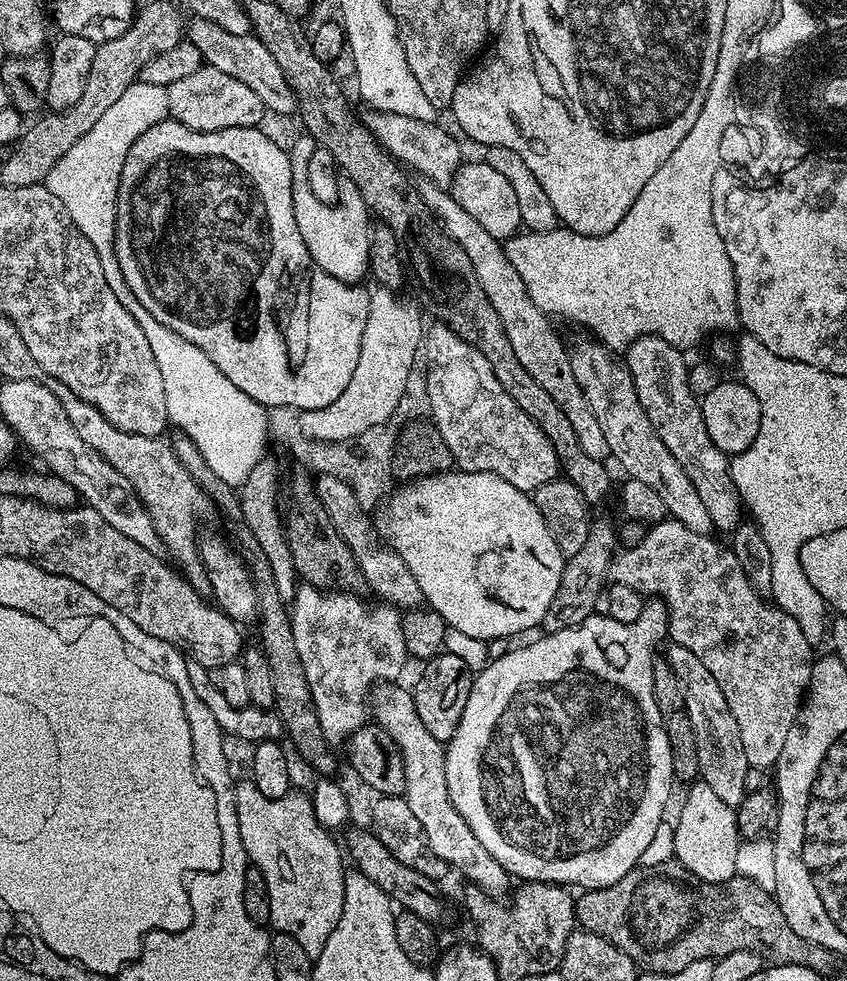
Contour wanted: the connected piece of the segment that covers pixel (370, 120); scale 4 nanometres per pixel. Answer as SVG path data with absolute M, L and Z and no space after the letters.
M365 111L362 123L376 141L405 169L413 168L417 177L434 182L445 190L451 189L454 174L462 163L460 157L460 144L444 128L439 128L439 123L418 118L406 118L406 114L390 114L389 112Z

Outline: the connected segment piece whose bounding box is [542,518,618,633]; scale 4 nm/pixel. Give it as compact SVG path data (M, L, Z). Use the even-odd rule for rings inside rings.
M592 520L590 534L586 534L586 543L578 554L567 557L562 570L562 582L558 582L558 590L546 609L544 623L545 633L558 630L570 630L570 626L578 626L586 618L590 618L596 612L598 598L605 591L608 580L608 567L613 556L618 551L618 532L608 520Z

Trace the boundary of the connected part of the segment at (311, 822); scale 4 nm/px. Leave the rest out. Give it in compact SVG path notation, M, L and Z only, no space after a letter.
M250 778L236 780L234 802L238 806L238 830L242 830L242 843L249 861L266 878L266 890L270 898L270 924L276 932L290 934L302 945L302 950L314 958L322 954L326 940L335 932L338 918L342 918L344 891L346 889L346 865L342 848L336 845L331 831L321 826L314 814L314 806L307 795L297 790L289 791L282 798L266 798L262 790Z

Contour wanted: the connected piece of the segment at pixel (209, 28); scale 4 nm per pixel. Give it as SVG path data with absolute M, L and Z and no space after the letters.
M192 18L186 24L186 38L191 44L198 46L200 59L207 67L222 70L222 74L230 74L230 78L238 78L238 82L250 86L250 90L258 94L269 113L277 112L280 116L288 116L297 111L296 91L290 86L290 82L286 82L278 62L274 62L274 57L270 55L270 50L266 50L266 46L262 46L262 42L256 36L230 34L214 22Z

